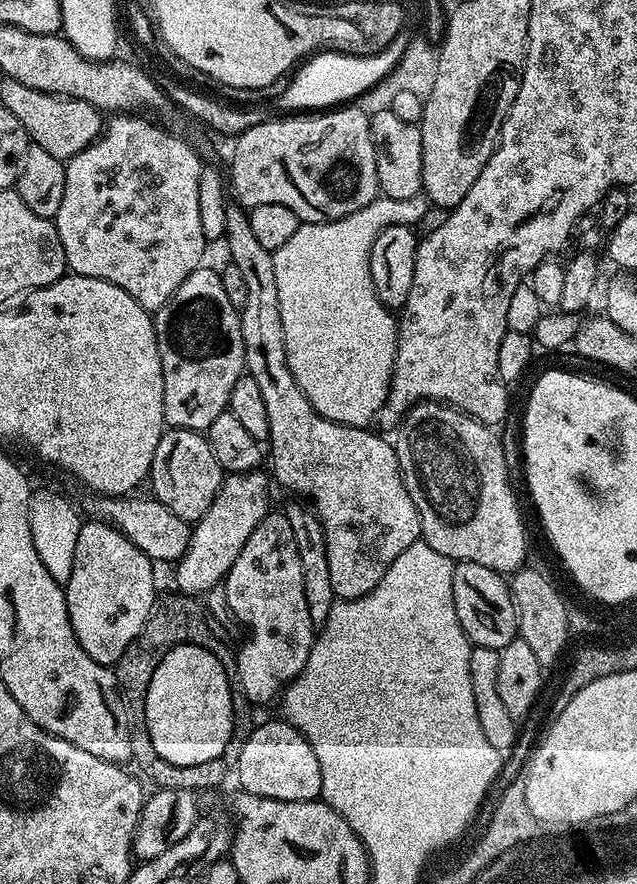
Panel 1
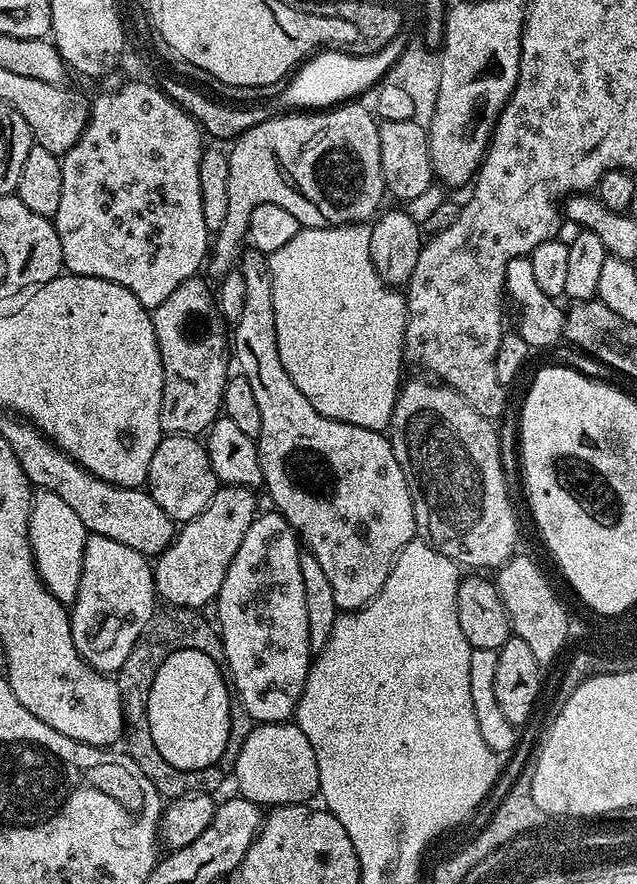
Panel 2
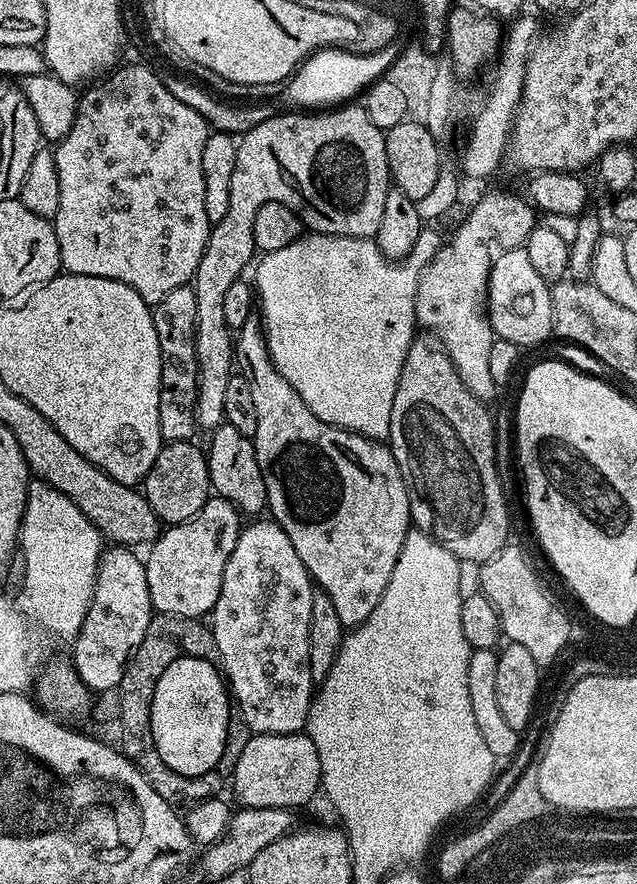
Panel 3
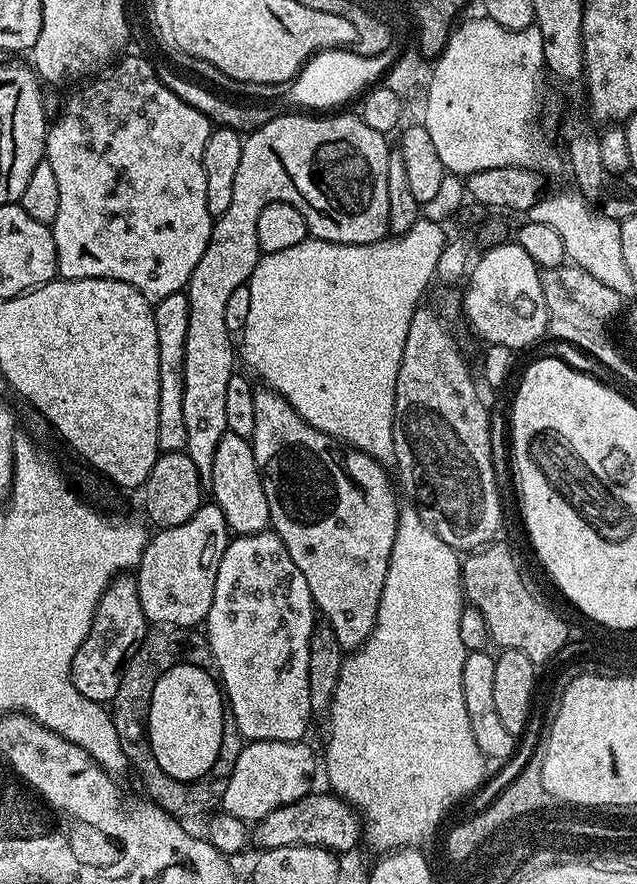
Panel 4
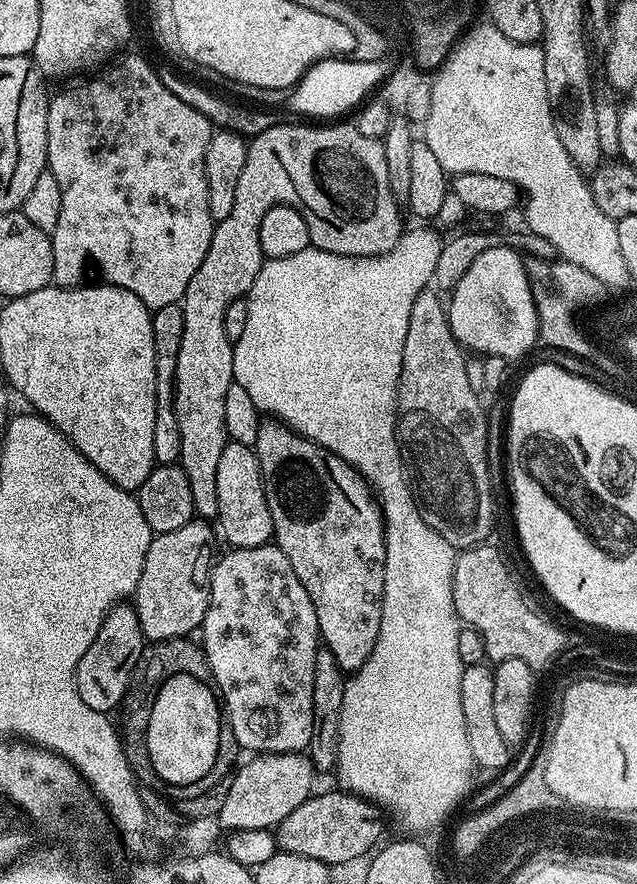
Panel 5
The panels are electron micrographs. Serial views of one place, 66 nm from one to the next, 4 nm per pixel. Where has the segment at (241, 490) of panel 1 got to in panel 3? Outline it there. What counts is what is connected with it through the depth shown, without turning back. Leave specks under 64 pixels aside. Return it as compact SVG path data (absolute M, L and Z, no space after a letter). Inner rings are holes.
M213 495L202 506L202 510L192 520L184 524L173 524L165 527L160 535L152 541L147 549L148 556L144 560L146 570L146 586L150 586L150 602L157 613L166 616L190 616L204 618L211 613L218 602L218 594L222 590L222 574L226 570L226 562L234 550L240 537L242 527L241 513L235 504Z

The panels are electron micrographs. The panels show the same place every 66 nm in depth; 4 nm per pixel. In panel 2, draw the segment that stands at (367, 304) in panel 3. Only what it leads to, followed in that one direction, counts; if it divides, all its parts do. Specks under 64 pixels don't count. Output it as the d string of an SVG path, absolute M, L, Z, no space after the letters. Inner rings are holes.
M367 223L340 224L336 228L305 228L282 246L282 250L271 253L267 257L268 273L272 276L272 294L274 298L274 326L278 334L278 354L282 358L282 366L286 374L306 394L310 406L318 410L326 418L350 422L354 426L369 428L375 432L384 432L392 423L392 411L396 405L397 395L402 387L402 375L400 367L405 367L404 335L406 334L406 318L408 317L408 305L403 291L397 290L393 285L387 284L374 270L374 262L370 258L370 234L371 227Z

